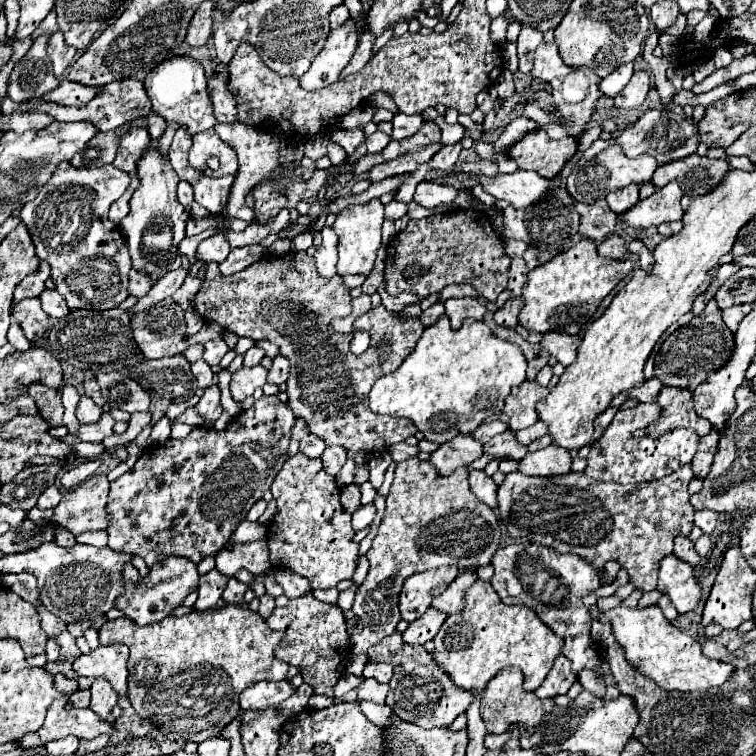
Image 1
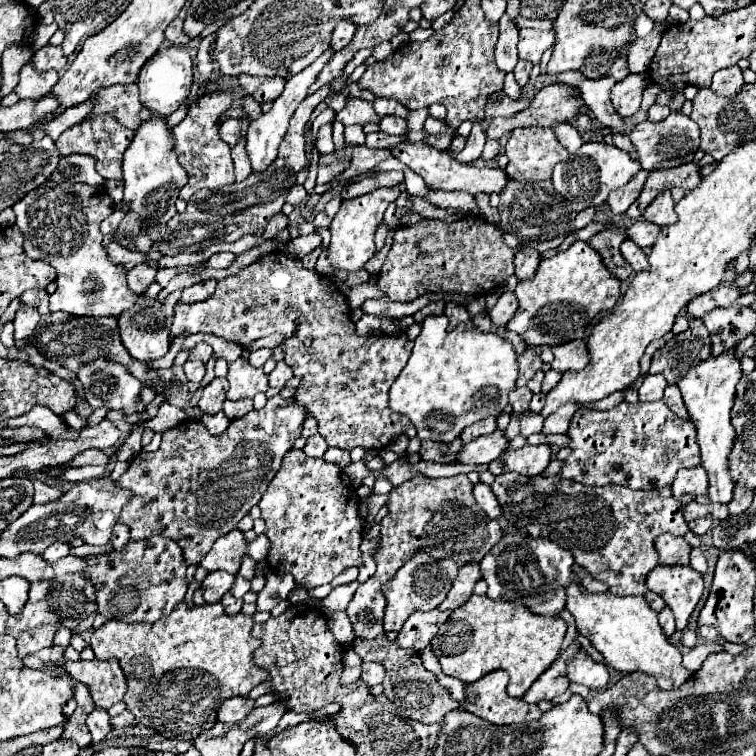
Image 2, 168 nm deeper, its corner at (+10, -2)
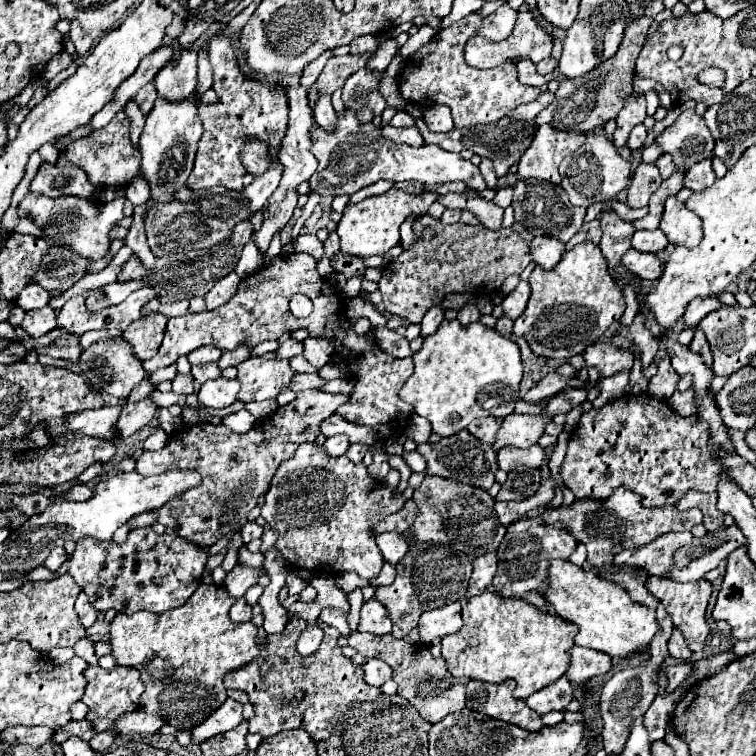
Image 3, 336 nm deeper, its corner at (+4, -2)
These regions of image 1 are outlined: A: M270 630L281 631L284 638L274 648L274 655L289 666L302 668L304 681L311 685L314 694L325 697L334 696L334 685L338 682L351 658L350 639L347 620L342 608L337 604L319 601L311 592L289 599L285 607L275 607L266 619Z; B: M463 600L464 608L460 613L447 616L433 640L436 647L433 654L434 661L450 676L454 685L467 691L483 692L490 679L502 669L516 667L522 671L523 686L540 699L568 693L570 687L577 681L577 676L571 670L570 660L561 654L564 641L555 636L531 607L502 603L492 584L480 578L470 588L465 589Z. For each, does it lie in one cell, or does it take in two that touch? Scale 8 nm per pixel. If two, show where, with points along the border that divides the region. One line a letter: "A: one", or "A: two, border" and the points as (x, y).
A: one
B: two, border (560, 653), (553, 660), (547, 674), (537, 689), (532, 691)

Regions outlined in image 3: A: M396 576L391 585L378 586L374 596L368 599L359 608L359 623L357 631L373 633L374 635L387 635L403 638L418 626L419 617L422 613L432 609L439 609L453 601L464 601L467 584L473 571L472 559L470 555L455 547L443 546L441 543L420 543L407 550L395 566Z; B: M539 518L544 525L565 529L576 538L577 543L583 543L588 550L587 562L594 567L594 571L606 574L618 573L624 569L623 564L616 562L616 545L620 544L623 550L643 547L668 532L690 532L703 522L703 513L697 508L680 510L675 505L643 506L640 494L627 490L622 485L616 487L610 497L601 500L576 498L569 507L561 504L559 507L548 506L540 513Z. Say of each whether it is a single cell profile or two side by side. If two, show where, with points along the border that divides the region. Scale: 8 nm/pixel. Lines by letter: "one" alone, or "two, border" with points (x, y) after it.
A: two, border (374, 596), (387, 611), (392, 624), (391, 632)
B: one

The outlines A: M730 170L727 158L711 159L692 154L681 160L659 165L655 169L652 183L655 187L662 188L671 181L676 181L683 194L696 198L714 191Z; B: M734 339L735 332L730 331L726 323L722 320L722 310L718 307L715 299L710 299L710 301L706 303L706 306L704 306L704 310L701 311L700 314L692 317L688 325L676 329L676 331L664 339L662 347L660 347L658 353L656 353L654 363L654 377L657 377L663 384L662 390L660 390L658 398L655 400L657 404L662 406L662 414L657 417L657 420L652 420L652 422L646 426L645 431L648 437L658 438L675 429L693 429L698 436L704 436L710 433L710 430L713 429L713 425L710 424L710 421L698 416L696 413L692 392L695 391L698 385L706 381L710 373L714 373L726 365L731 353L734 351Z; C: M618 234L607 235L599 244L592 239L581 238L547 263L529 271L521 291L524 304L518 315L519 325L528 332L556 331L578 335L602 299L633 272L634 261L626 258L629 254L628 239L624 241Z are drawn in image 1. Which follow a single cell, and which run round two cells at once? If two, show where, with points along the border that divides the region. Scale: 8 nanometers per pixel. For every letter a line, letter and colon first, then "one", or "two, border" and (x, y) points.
A: one
B: two, border (663, 386), (678, 386), (680, 388), (687, 388), (691, 392)
C: two, border (597, 244), (596, 251), (601, 256), (617, 260), (625, 259)

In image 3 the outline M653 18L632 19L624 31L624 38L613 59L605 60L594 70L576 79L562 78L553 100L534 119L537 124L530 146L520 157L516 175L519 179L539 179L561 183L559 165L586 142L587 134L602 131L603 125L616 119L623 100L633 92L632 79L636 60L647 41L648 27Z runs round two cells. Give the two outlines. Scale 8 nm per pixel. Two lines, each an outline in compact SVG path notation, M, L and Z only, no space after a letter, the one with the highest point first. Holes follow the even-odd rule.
M645 16L632 19L625 27L624 38L613 59L605 60L582 77L562 78L558 91L554 93L553 100L542 112L536 115L534 123L537 126L547 124L558 131L589 134L602 131L603 125L607 121L616 119L618 112L622 109L624 98L633 92L631 82L636 60L638 60L639 53L647 41L647 31L652 20L653 18Z
M547 124L537 126L530 146L518 161L517 177L561 183L559 165L582 147L586 139L585 133L558 131Z

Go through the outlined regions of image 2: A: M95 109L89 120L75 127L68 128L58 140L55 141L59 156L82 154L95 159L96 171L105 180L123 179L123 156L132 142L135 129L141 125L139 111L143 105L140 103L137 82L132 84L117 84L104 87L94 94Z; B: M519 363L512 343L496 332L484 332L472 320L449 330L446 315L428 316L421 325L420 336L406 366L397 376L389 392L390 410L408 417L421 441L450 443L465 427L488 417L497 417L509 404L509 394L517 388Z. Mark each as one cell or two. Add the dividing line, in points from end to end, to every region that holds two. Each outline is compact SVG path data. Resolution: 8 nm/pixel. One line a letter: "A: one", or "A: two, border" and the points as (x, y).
A: two, border (89, 119), (100, 113), (108, 113), (123, 126), (134, 130)
B: one

